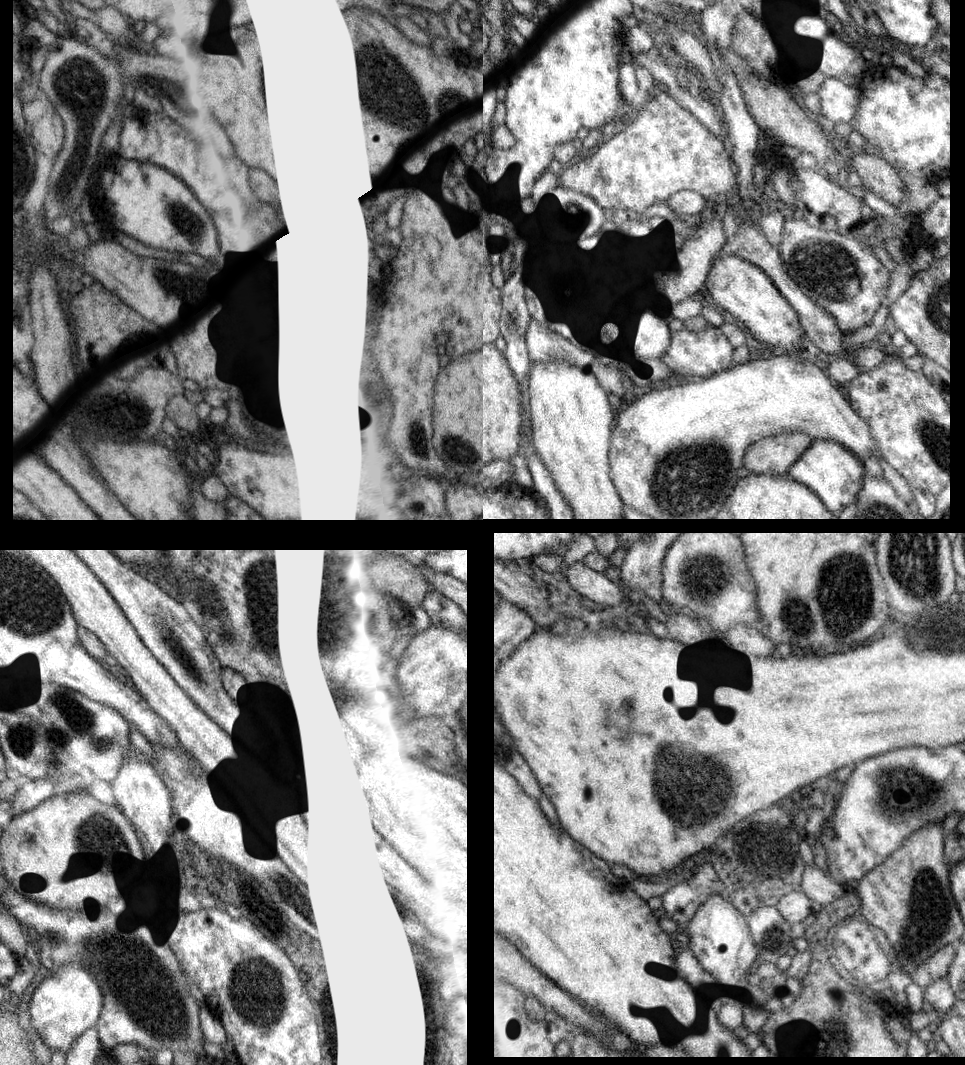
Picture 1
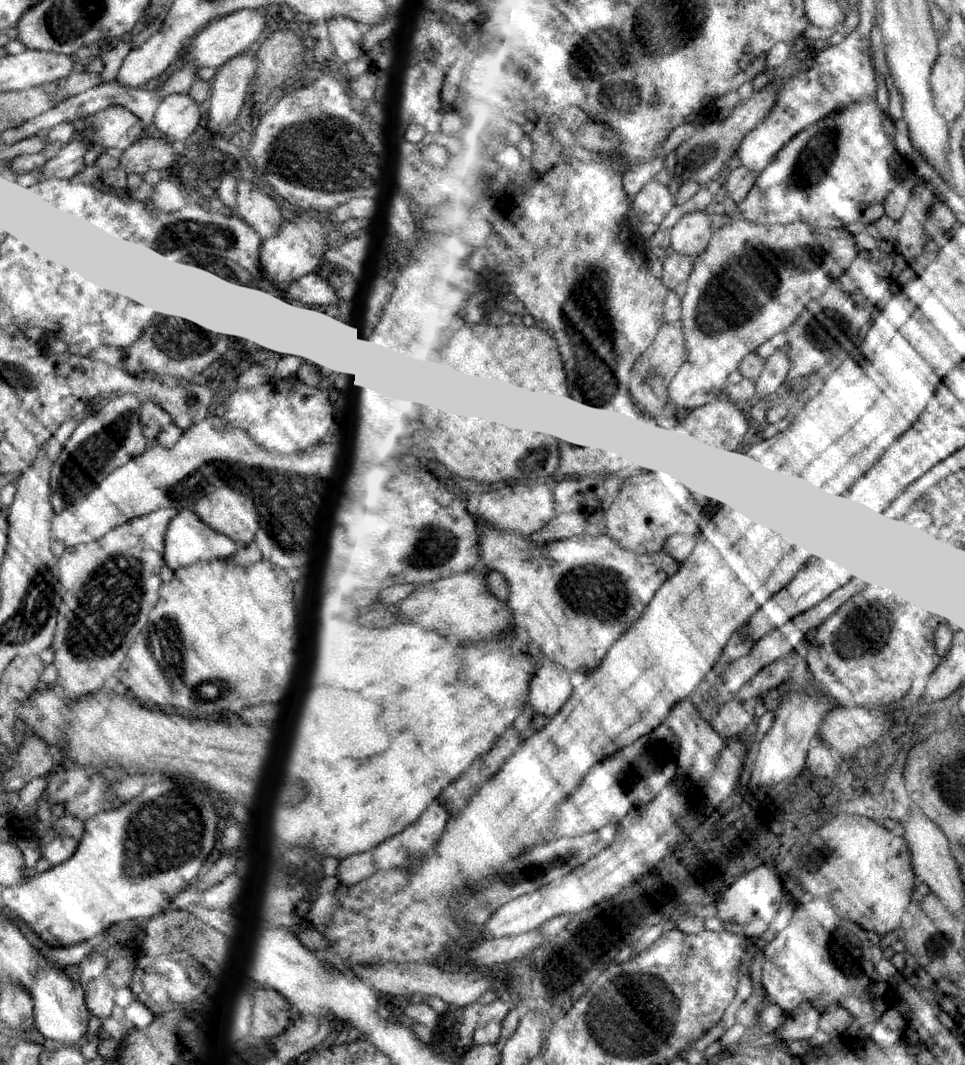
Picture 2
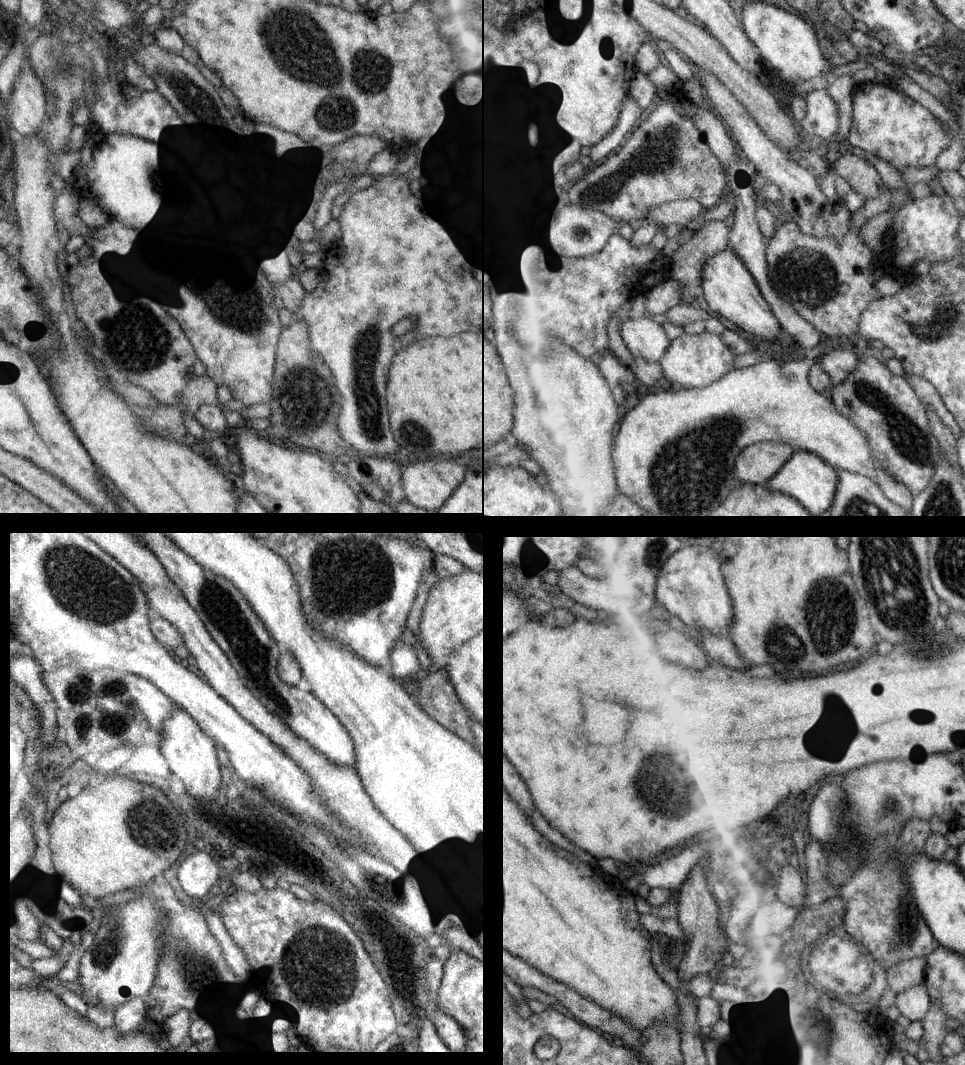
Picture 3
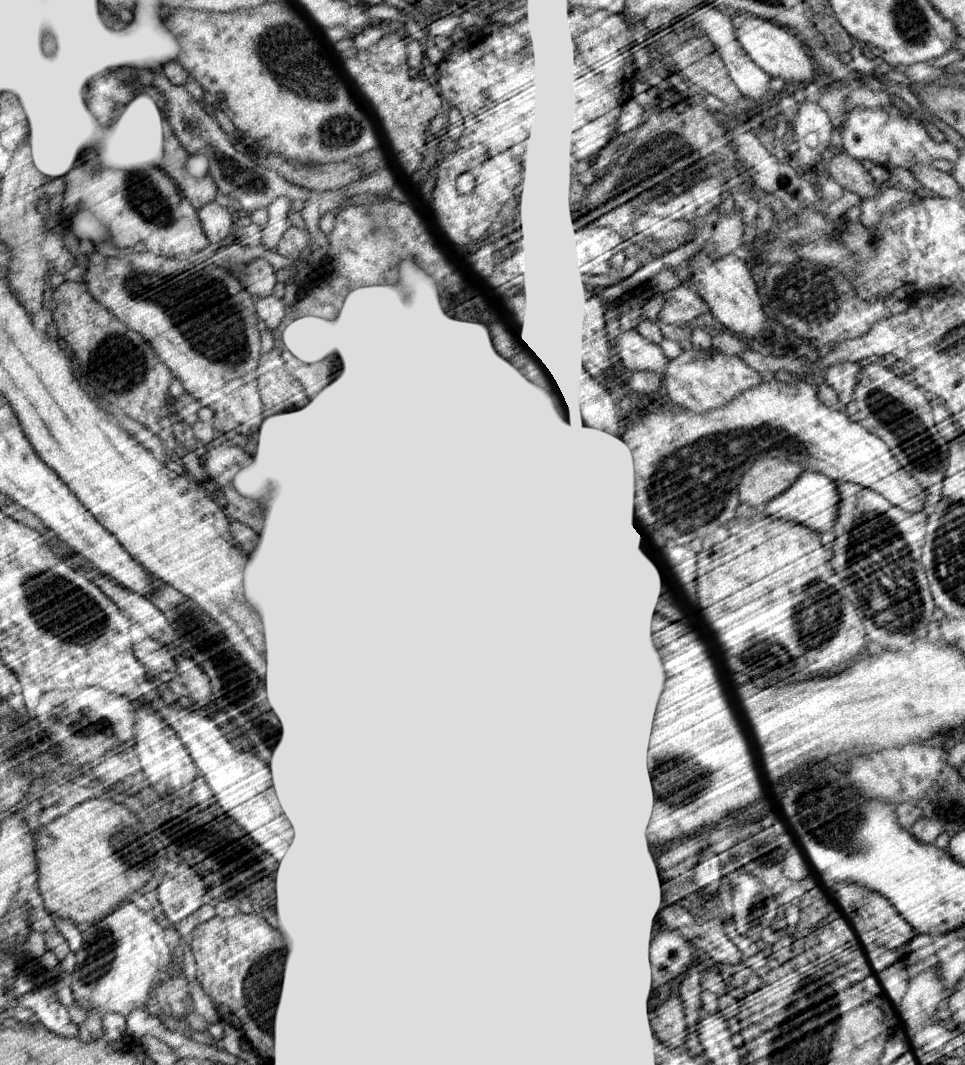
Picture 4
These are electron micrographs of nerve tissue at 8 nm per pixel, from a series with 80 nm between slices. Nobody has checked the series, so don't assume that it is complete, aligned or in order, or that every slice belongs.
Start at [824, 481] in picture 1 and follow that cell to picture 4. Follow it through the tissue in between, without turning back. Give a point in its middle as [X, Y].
[810, 501]

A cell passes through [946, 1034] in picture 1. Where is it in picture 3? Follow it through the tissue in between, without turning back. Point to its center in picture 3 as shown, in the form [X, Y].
[933, 1022]

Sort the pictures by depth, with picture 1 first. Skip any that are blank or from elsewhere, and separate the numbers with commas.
1, 3, 4, 2

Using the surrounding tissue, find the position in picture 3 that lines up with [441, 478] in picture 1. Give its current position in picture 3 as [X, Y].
[405, 463]

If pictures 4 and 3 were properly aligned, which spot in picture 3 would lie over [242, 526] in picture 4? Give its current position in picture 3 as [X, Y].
[255, 500]

